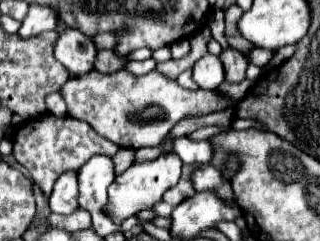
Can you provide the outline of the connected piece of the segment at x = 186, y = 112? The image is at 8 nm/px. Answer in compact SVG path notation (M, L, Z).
M90 70L90 74L82 74L74 80L68 80L62 86L62 96L68 104L70 116L88 122L98 134L112 140L114 144L118 144L122 148L134 148L134 150L144 148L144 146L158 146L162 142L162 138L170 132L170 128L186 116L202 116L202 114L210 114L210 112L216 112L216 110L228 106L228 102L224 98L220 98L214 90L192 92L192 90L180 88L176 80L162 78L162 74L158 74L156 70L152 70L144 76L132 76L126 70L118 70L114 74L102 74L98 70Z

